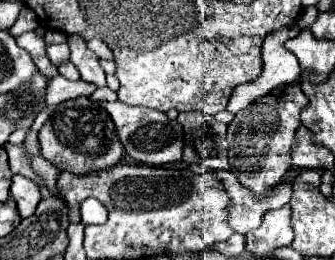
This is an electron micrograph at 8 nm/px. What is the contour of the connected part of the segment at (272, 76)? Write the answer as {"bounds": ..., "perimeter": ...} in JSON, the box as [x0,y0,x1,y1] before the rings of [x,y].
{"bounds":[227,24,301,114],"perimeter":[[[297,24],[289,26],[289,28],[281,28],[277,32],[271,32],[265,38],[263,44],[263,72],[257,80],[241,84],[233,90],[231,100],[227,110],[231,114],[243,110],[247,104],[251,104],[253,100],[273,92],[277,86],[281,84],[293,84],[297,82],[299,74],[301,74],[301,66],[297,64],[297,58],[285,50],[285,42],[293,36],[297,36],[301,30]]]}

